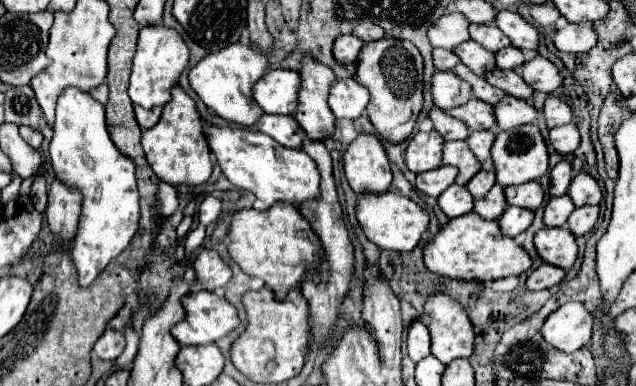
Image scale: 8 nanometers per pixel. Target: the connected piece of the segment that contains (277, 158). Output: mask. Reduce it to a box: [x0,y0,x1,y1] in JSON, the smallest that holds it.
[206,125,320,207]

